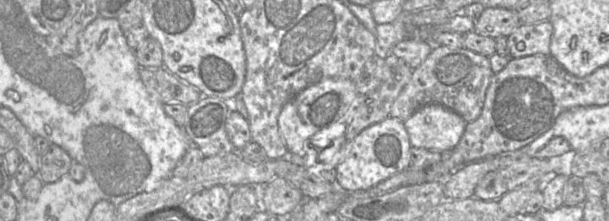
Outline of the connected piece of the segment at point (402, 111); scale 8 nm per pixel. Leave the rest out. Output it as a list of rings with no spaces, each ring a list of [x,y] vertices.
[[[434,45],[428,57],[413,69],[411,79],[392,104],[390,116],[404,122],[419,108],[439,104],[458,113],[467,123],[481,114],[494,73],[487,56],[465,47]]]

